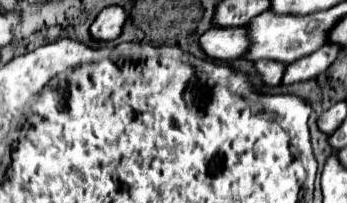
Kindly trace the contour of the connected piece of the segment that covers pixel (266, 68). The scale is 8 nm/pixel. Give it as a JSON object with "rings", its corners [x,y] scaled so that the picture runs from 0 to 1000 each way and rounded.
{"rings":[[[744,296],[732,315],[732,345],[738,365],[755,384],[755,404],[767,424],[801,424],[807,394],[813,394],[813,365],[818,365],[818,315],[807,305],[778,305],[778,296]]]}

